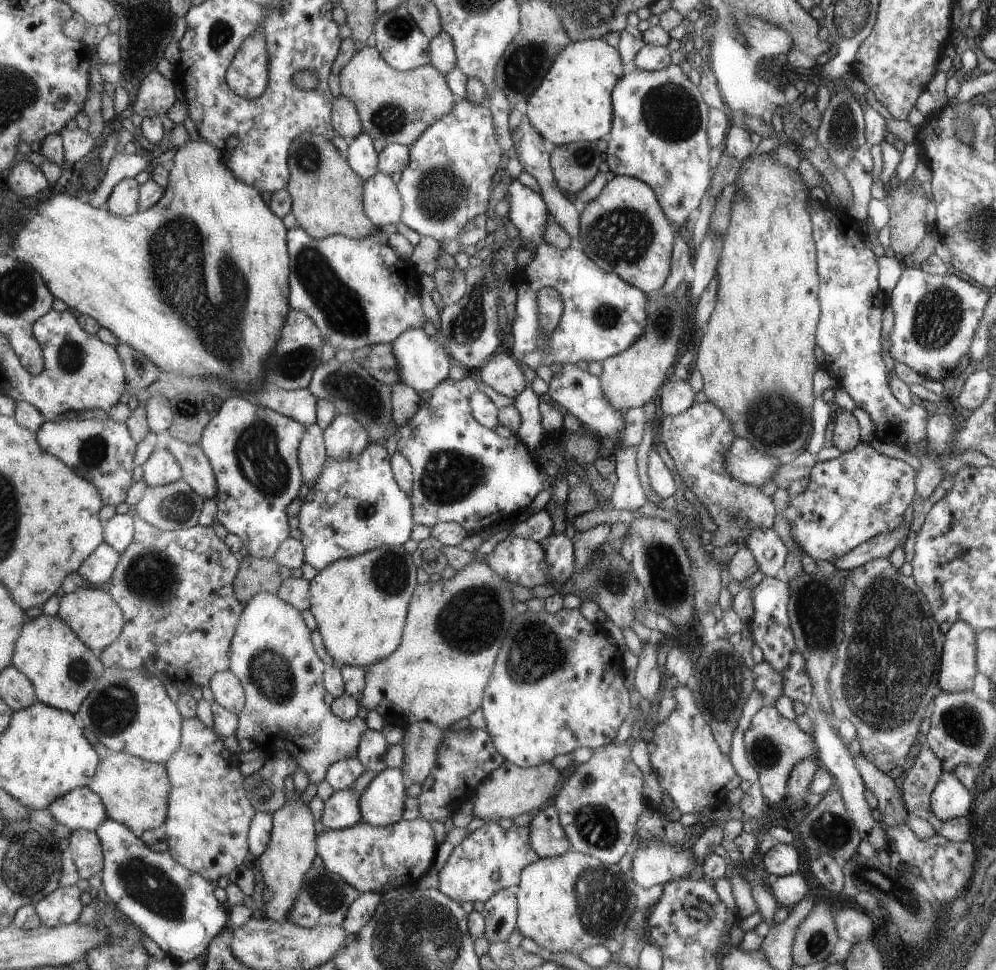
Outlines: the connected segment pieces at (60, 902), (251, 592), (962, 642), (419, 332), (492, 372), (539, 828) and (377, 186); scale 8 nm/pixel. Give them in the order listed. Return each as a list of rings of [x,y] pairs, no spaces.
[[[77,886],[59,887],[36,904],[42,924],[60,927],[79,920],[83,912],[81,890]]]
[[[251,554],[241,559],[238,576],[234,582],[238,599],[248,605],[260,592],[277,595],[285,582],[281,578],[279,565],[274,559],[260,559]]]
[[[963,621],[952,622],[942,646],[941,667],[938,672],[938,686],[943,692],[968,691],[975,676],[975,631]]]
[[[409,329],[395,340],[393,346],[398,360],[399,382],[412,386],[417,392],[425,392],[433,391],[438,384],[449,378],[454,360],[446,351],[439,336],[429,338],[423,329]]]
[[[508,347],[495,353],[477,375],[486,386],[513,399],[521,395],[527,386],[523,365]]]
[[[555,803],[539,810],[531,821],[530,829],[532,847],[541,857],[558,857],[571,850]]]
[[[379,172],[366,181],[364,205],[367,216],[379,228],[402,221],[404,200],[391,175]]]

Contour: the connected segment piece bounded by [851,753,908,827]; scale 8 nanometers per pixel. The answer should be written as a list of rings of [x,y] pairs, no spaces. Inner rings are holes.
[[[863,755],[851,756],[860,774],[864,787],[877,798],[875,813],[886,826],[894,827],[906,822],[907,810],[901,802],[899,790],[893,784],[887,773],[882,773]]]

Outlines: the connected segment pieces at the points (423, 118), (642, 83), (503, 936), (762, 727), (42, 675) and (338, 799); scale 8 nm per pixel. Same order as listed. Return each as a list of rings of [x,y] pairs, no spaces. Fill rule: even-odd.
[[[371,42],[363,50],[353,50],[353,57],[341,70],[341,92],[359,109],[362,125],[374,139],[411,146],[440,118],[449,114],[458,97],[453,95],[447,76],[433,63],[410,71],[392,67]]]
[[[667,65],[664,69],[658,71],[646,71],[635,67],[629,67],[626,73],[623,73],[618,82],[614,84],[614,88],[610,94],[613,104],[613,122],[610,126],[610,131],[606,136],[607,147],[603,153],[605,161],[608,166],[608,170],[614,175],[623,175],[631,177],[645,184],[648,184],[656,196],[658,203],[660,204],[662,211],[664,212],[666,219],[671,221],[673,224],[679,226],[683,222],[690,222],[693,218],[694,213],[697,211],[697,206],[703,198],[703,192],[707,188],[707,182],[709,182],[709,145],[707,144],[707,105],[703,102],[701,93],[697,90],[697,86],[693,86],[687,76],[683,74],[679,65]]]
[[[515,886],[495,893],[482,908],[486,916],[486,935],[490,942],[507,942],[518,928],[518,891]]]
[[[763,705],[757,710],[744,731],[743,744],[747,762],[758,776],[756,787],[762,792],[767,804],[775,804],[784,797],[785,782],[787,782],[787,776],[790,776],[789,770],[793,770],[799,761],[809,758],[809,754],[813,754],[811,736],[801,732],[795,721],[783,718],[774,706]]]
[[[58,614],[26,620],[12,664],[31,679],[39,702],[73,714],[78,714],[107,670],[101,655],[88,647]]]
[[[351,788],[334,791],[326,800],[321,820],[327,829],[344,829],[355,826],[362,821],[363,813],[360,804],[362,794]]]

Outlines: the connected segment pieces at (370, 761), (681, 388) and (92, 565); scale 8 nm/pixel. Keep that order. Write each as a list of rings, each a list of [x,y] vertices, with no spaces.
[[[367,729],[363,735],[357,757],[366,766],[366,770],[379,774],[387,768],[387,764],[383,760],[385,760],[385,754],[389,747],[383,732]]]
[[[688,379],[669,380],[663,384],[660,390],[659,408],[663,415],[679,414],[694,403],[693,396],[695,394],[691,391]]]
[[[104,542],[79,567],[79,574],[82,574],[87,582],[105,584],[105,582],[109,582],[109,578],[113,580],[114,572],[122,556],[123,554],[117,552],[117,549]]]

